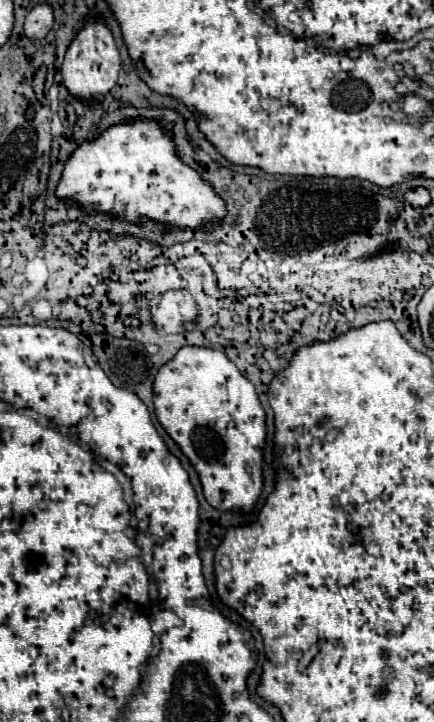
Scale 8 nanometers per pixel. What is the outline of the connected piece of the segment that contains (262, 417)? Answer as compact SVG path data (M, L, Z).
M182 347L172 361L160 367L154 381L156 417L168 435L180 445L182 453L190 457L200 475L206 501L220 511L250 513L264 489L262 459L266 445L266 413L258 401L254 385L238 371L224 351L212 347Z

